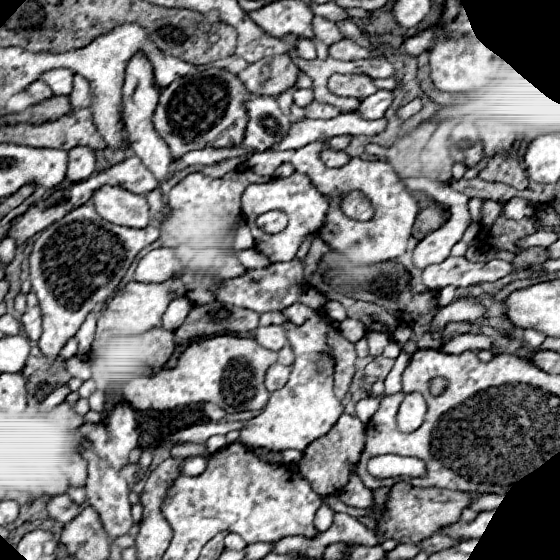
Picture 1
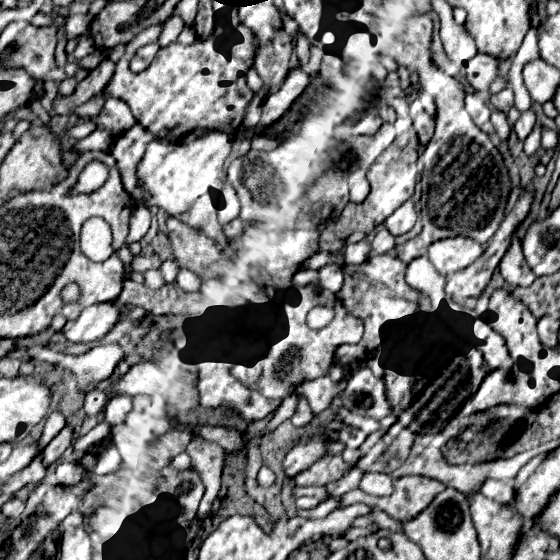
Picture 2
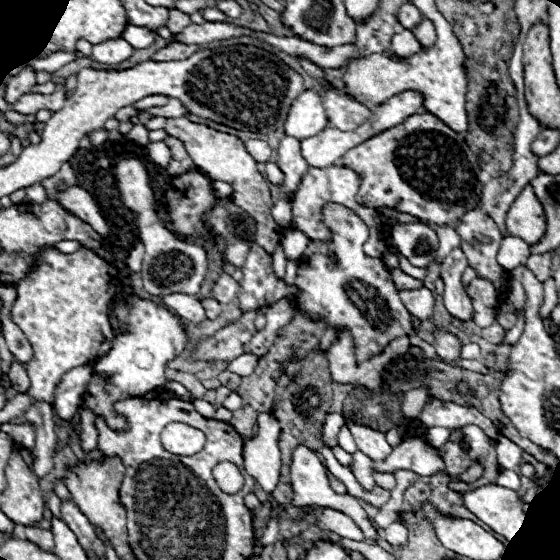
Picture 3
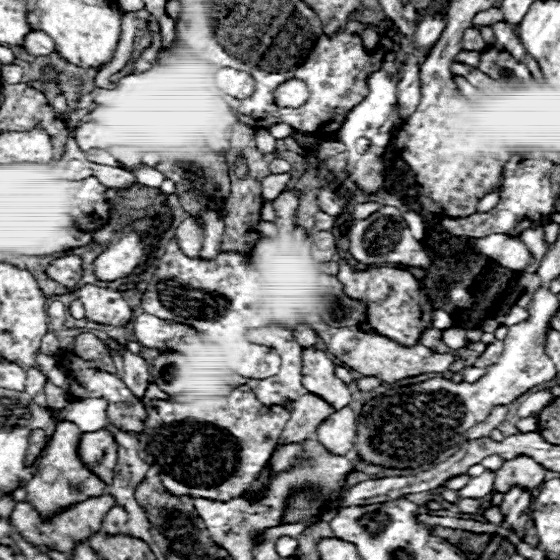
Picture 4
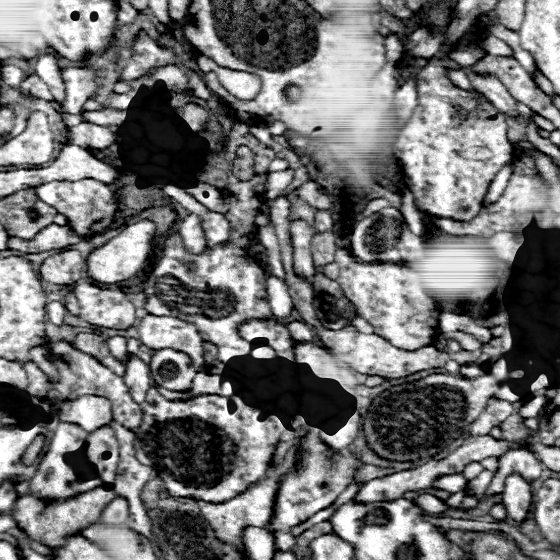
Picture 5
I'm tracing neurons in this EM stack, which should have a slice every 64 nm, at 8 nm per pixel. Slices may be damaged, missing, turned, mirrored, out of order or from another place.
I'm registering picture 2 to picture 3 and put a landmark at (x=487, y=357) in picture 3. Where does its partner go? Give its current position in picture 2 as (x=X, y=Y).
(x=267, y=492)

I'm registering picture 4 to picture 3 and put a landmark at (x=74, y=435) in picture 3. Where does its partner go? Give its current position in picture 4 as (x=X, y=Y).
(x=386, y=45)

